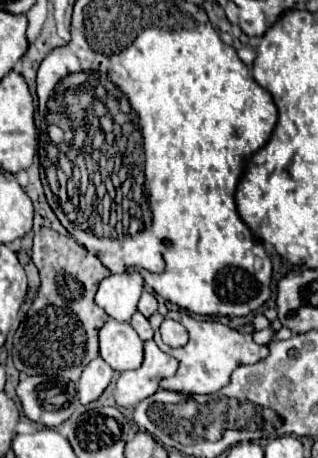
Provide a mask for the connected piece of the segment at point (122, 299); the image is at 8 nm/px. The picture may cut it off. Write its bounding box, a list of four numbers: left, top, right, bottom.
[96,270,142,322]

